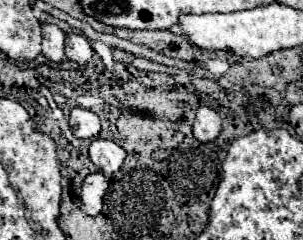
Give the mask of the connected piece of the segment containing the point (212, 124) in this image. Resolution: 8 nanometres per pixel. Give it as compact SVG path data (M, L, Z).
M199 107L193 123L195 139L201 143L209 143L209 141L215 141L219 133L221 133L221 117L209 107Z

